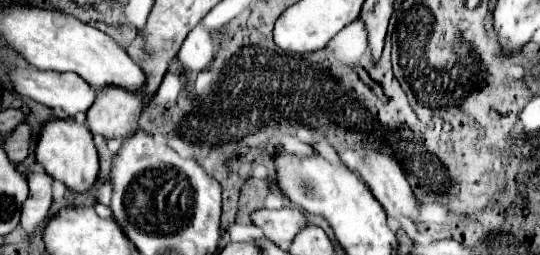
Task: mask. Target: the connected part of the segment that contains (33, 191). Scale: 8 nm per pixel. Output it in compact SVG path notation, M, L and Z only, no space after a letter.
M36 162L28 174L30 196L22 204L22 222L20 226L28 236L36 232L40 224L50 220L50 206L52 206L52 178L44 172L44 168Z

